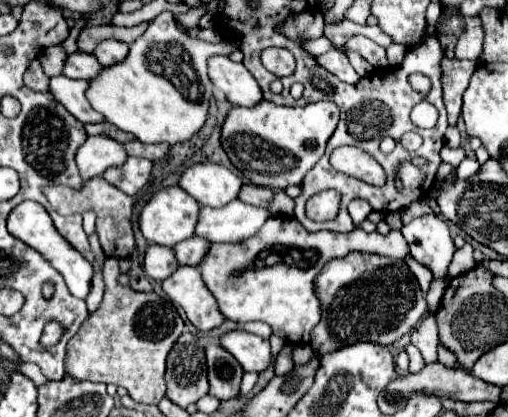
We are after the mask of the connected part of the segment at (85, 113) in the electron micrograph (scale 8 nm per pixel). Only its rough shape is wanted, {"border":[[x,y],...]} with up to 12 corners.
{"border":[[51,77],[51,95],[81,123],[99,123],[87,81]]}

